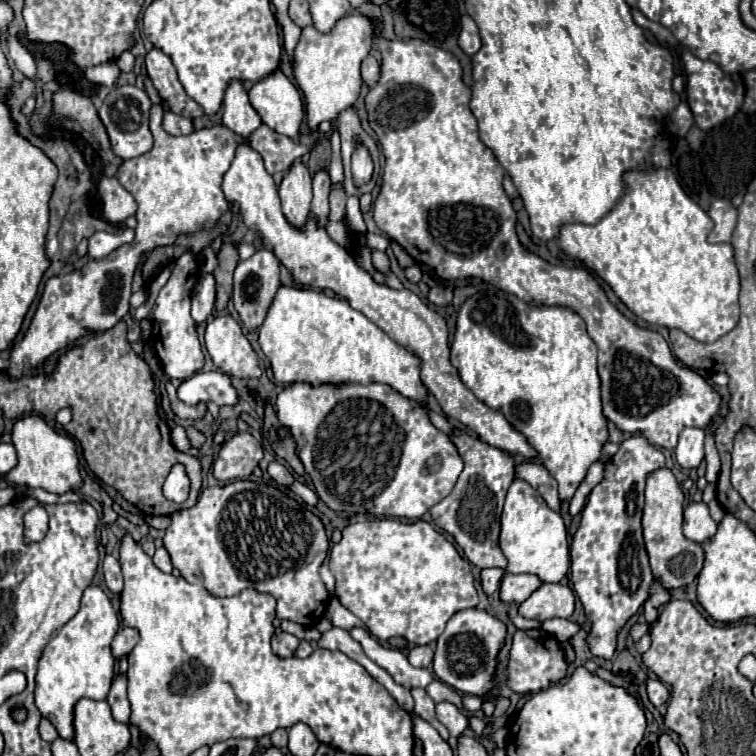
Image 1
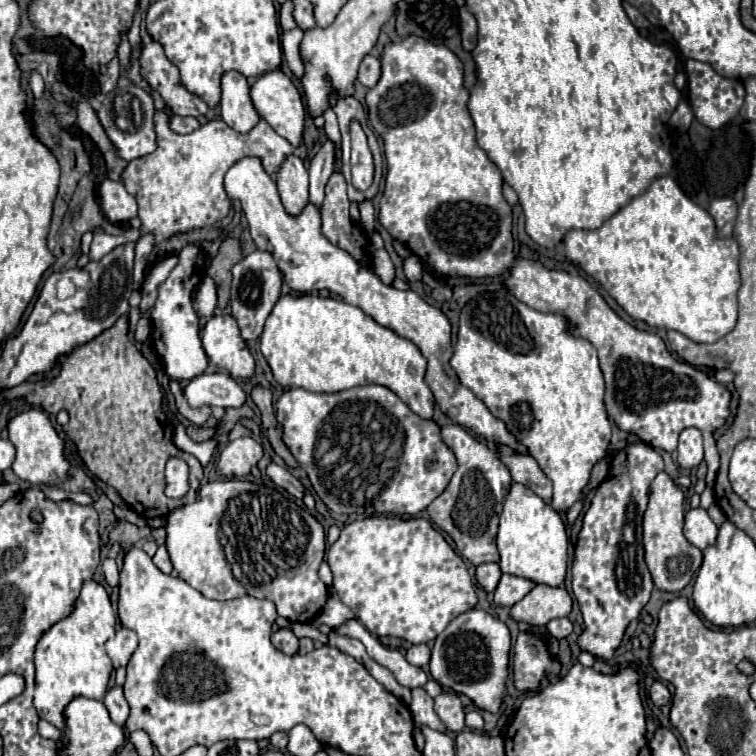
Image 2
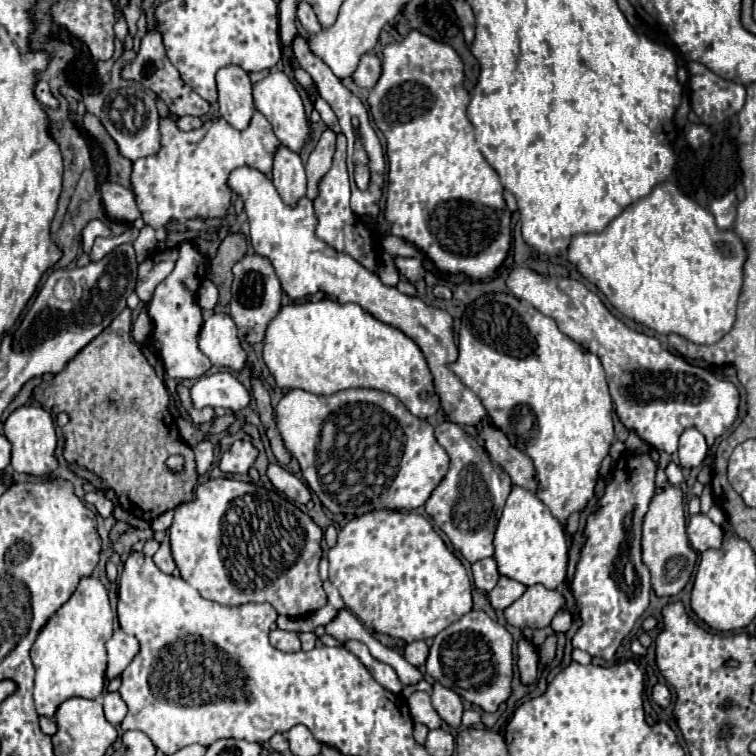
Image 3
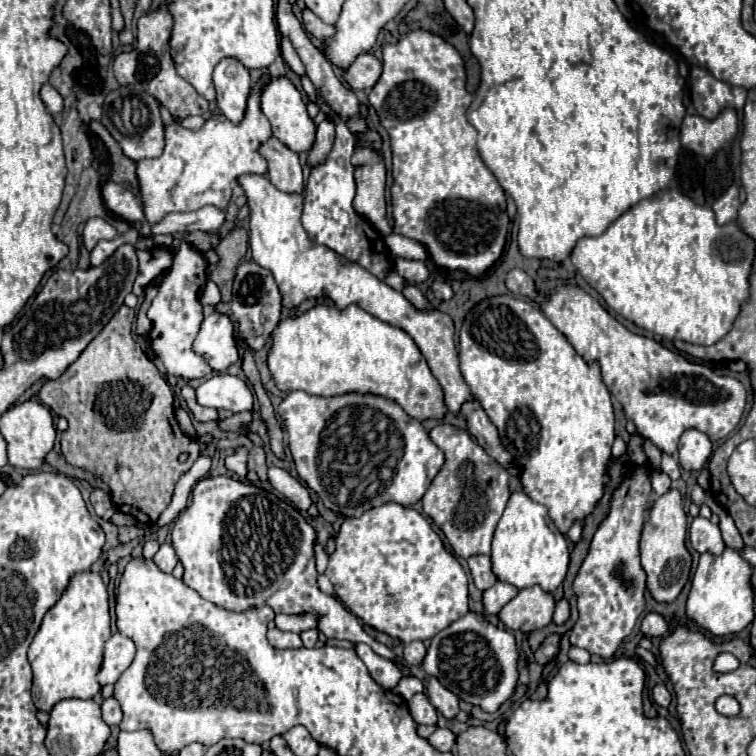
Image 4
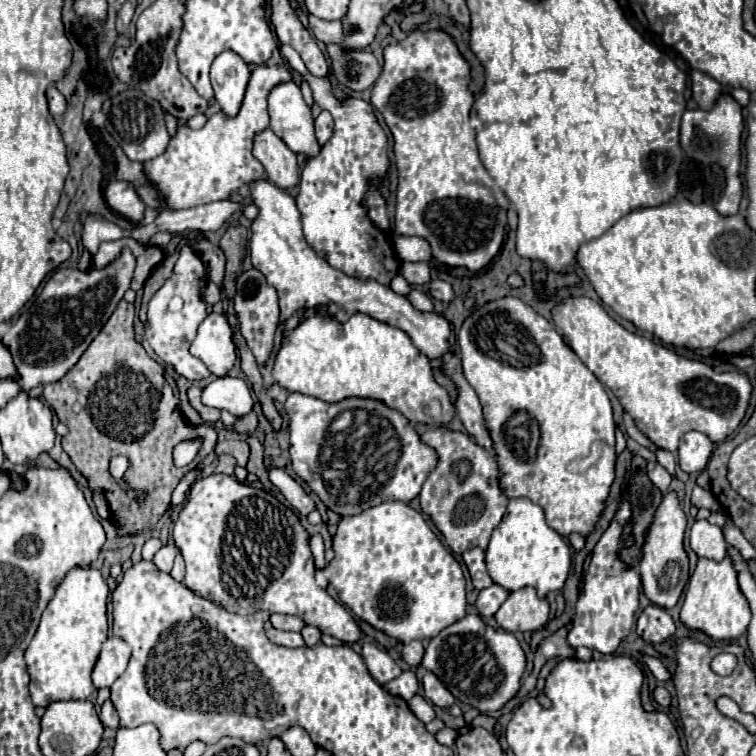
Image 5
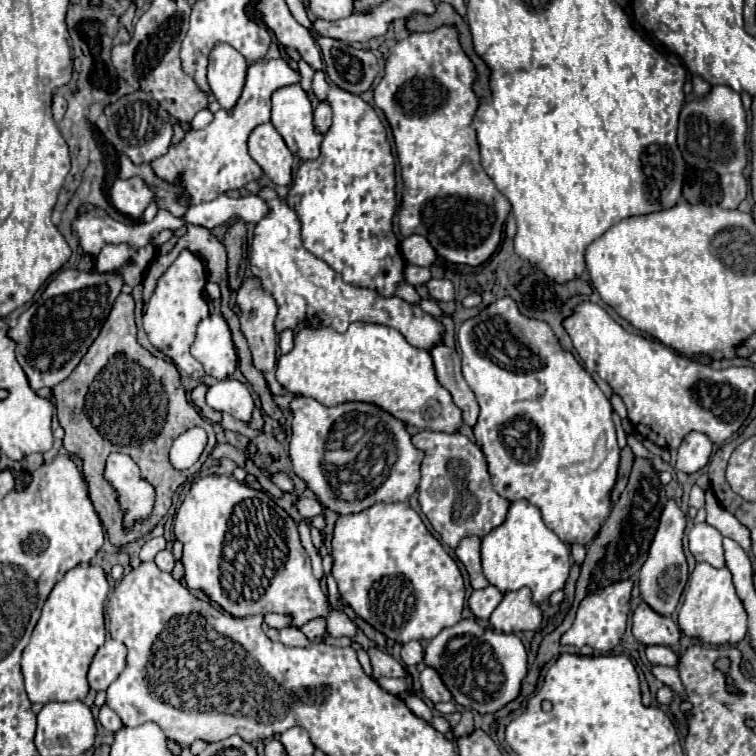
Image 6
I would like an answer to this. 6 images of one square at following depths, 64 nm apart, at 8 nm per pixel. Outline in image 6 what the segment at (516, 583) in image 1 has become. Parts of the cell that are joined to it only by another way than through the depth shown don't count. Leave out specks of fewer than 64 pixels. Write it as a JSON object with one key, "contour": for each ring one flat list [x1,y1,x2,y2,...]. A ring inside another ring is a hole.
{"contour":[[488,586,472,592,472,596,468,598,468,608,478,620,488,620,500,600,502,600,502,592,494,586]]}

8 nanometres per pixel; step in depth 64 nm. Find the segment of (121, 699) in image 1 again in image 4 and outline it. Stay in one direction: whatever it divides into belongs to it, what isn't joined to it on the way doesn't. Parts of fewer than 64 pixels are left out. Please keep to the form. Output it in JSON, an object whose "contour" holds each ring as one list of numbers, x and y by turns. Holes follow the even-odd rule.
{"contour":[[106,698,102,702,102,720,108,724,108,726,114,726,122,720,122,710,120,710,120,704,114,700,114,698]]}

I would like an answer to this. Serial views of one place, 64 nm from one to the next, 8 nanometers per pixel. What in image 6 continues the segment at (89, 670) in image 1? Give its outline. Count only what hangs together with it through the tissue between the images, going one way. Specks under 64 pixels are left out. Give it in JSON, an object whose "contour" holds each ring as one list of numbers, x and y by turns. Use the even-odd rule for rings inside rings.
{"contour":[[94,564,74,566,52,588,30,642,22,652,22,674,30,702,72,702,88,694,86,672,106,638,104,600,108,590,106,572]]}

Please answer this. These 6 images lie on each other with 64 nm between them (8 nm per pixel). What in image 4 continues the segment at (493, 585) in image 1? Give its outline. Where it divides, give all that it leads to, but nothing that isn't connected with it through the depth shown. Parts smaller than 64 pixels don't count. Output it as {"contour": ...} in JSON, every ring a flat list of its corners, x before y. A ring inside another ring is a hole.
{"contour":[[484,554,470,556,468,568,470,568,472,580,474,580,478,590,488,590,490,586,494,586,496,576,492,574,492,568,490,568,490,556,484,556]]}

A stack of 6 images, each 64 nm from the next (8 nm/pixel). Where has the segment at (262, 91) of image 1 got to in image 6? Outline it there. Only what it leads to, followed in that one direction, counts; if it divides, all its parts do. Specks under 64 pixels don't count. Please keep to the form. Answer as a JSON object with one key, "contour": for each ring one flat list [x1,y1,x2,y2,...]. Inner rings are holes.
{"contour":[[300,84,284,86,272,94,272,124,300,160,316,160,320,156,322,134,312,120,312,106,308,94]]}

